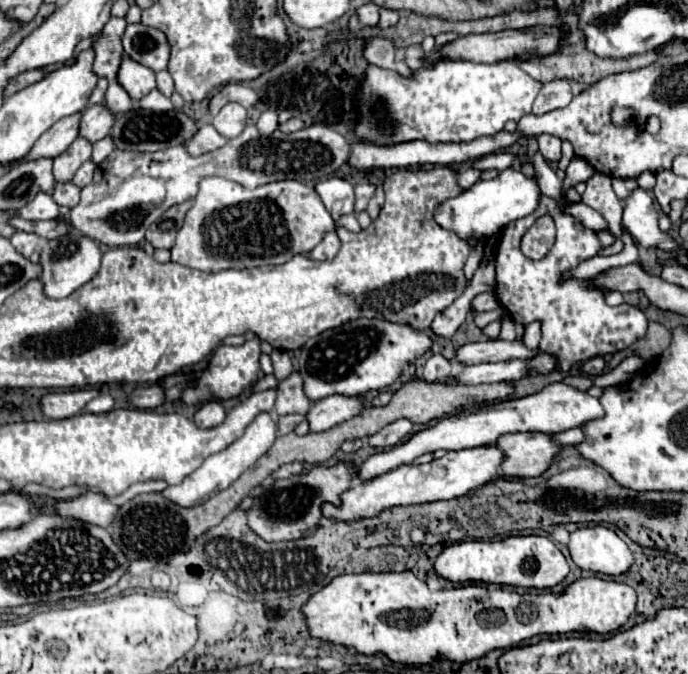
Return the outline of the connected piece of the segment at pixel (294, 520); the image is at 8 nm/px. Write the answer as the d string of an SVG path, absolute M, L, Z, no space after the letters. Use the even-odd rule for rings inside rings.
M339 461L331 469L317 465L307 473L289 479L277 479L269 489L261 489L255 495L251 495L247 503L247 525L255 535L259 535L267 543L297 541L309 537L309 533L319 525L323 517L321 507L325 503L339 507L341 493L351 489L357 473L359 473L359 465L351 461Z

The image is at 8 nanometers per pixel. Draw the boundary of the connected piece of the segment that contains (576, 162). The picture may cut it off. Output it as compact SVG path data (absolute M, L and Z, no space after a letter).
M573 159L565 171L565 179L563 179L563 189L575 187L577 183L586 182L593 175L591 165L587 165L583 159Z

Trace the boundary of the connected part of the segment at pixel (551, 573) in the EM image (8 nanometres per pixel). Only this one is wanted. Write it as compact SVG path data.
M513 535L503 541L461 541L445 547L435 559L435 571L455 583L483 581L497 585L513 585L525 589L549 589L563 581L569 565L557 545L545 535Z

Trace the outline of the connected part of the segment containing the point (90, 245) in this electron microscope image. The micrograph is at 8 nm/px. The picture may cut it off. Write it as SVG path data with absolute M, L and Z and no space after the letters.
M69 233L57 239L51 239L45 243L43 251L41 251L41 265L43 265L43 285L45 285L45 293L51 299L61 299L61 297L69 297L73 291L77 291L81 285L85 285L87 281L91 281L101 267L101 251L97 241L93 241L91 237L79 235L79 233Z

